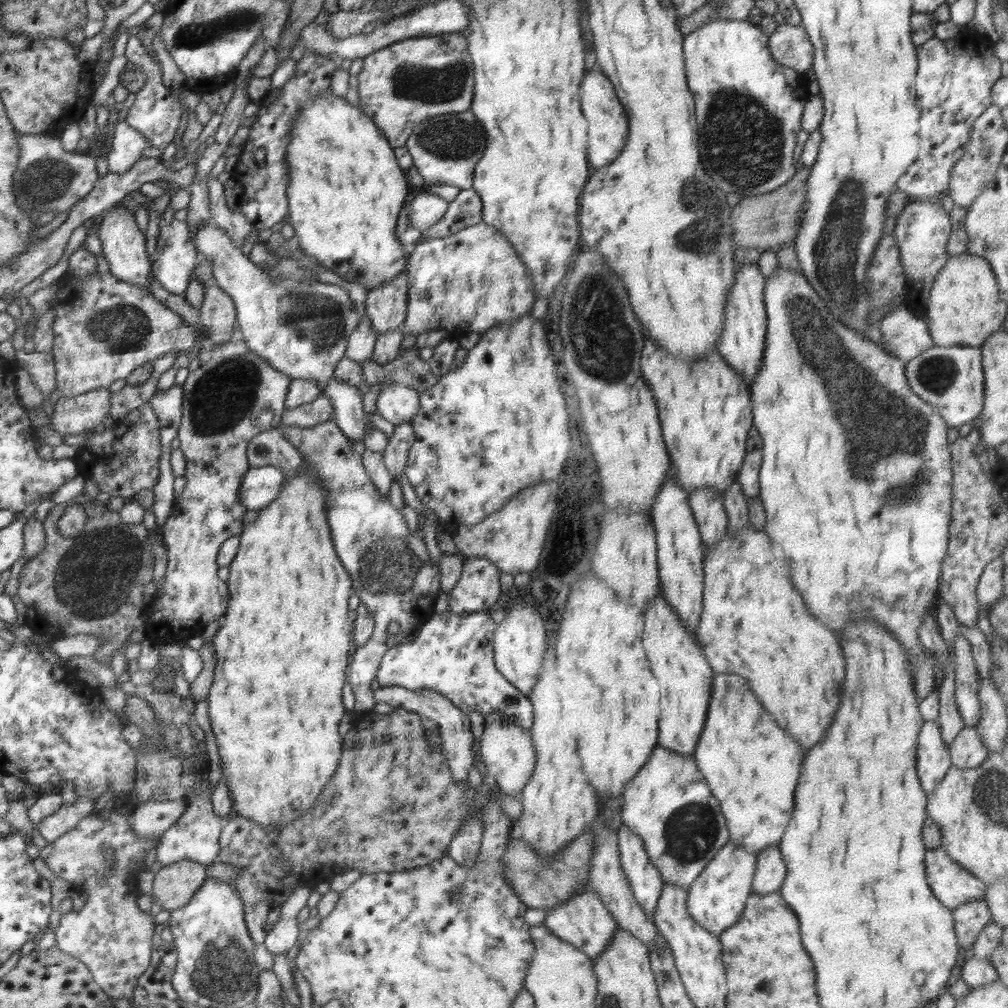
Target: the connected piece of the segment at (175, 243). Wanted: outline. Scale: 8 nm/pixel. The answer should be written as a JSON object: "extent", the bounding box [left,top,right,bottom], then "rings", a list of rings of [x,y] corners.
{"extent":[152,220,200,295],"rings":[[[173,220],[170,224],[160,224],[155,253],[157,259],[152,264],[153,276],[164,290],[181,295],[186,291],[190,275],[200,259],[187,223]]]}

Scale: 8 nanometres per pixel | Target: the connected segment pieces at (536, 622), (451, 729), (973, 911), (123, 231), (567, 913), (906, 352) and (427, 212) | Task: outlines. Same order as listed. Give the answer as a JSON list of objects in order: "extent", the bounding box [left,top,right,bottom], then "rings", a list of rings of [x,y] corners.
[{"extent":[492,602,548,696],"rings":[[[528,602],[510,603],[510,609],[494,631],[492,644],[496,669],[526,696],[530,696],[532,687],[540,677],[542,659],[548,643],[546,631],[540,613]]]},{"extent":[373,685,474,783],"rings":[[[394,685],[389,687],[380,687],[373,691],[374,700],[377,703],[386,703],[397,708],[404,708],[408,711],[419,714],[422,718],[430,718],[438,727],[440,727],[440,738],[443,742],[444,753],[448,759],[448,766],[452,771],[452,776],[460,783],[468,783],[468,773],[470,767],[474,764],[474,752],[472,751],[473,734],[471,731],[469,717],[464,711],[456,707],[450,699],[436,691],[436,689],[420,689],[420,691],[410,690],[402,686]]]},{"extent":[953,899,990,948],"rings":[[[986,899],[962,904],[953,910],[954,928],[960,948],[974,944],[978,934],[990,921],[990,910]]]},{"extent":[97,205,151,292],"rings":[[[112,205],[100,222],[97,233],[102,242],[102,252],[108,261],[110,273],[128,283],[138,283],[150,292],[151,280],[148,280],[150,262],[148,262],[148,254],[146,254],[146,246],[144,246],[146,240],[144,240],[144,234],[140,234],[140,230],[136,226],[132,211],[126,209],[126,205]]]},{"extent":[544,884,617,960],"rings":[[[585,884],[579,890],[579,894],[575,894],[573,898],[561,904],[561,906],[557,906],[557,908],[552,908],[546,912],[544,925],[561,940],[584,951],[592,960],[595,960],[606,949],[606,946],[613,938],[613,933],[617,930],[614,917],[612,917],[609,909],[604,906],[600,894],[591,889],[589,884]]]},{"extent":[880,306,934,363],"rings":[[[906,306],[886,315],[880,332],[881,350],[906,363],[934,345],[924,316]]]},{"extent":[408,192,448,232],"rings":[[[422,192],[408,201],[408,224],[425,232],[436,224],[448,208],[448,201],[435,194]]]}]

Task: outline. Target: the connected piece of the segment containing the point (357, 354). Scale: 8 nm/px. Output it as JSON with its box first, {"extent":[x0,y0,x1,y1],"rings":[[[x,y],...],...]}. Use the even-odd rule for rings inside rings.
{"extent":[345,313,378,363],"rings":[[[365,313],[360,317],[358,325],[356,325],[356,328],[354,328],[354,331],[348,337],[345,357],[359,363],[370,359],[378,337],[376,329],[372,327],[370,317]]]}

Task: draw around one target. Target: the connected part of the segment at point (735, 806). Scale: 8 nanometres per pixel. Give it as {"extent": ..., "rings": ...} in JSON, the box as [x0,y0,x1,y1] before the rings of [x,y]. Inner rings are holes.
{"extent":[694,674,802,853],"rings":[[[715,674],[711,699],[704,729],[694,749],[698,770],[704,775],[711,793],[719,802],[727,822],[729,840],[736,845],[758,853],[768,845],[778,845],[792,818],[794,793],[800,776],[802,750],[796,738],[778,728],[778,724],[764,709],[758,697],[750,692],[748,680],[738,674]]]}

